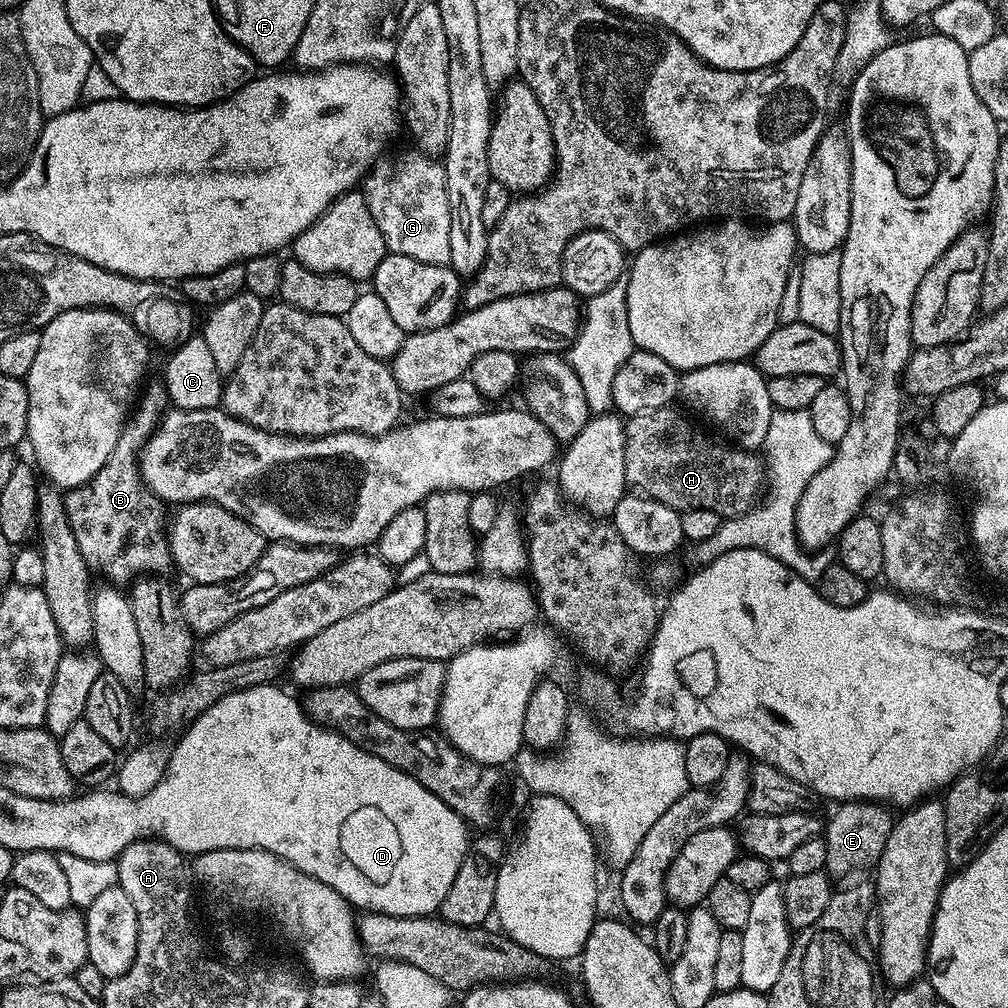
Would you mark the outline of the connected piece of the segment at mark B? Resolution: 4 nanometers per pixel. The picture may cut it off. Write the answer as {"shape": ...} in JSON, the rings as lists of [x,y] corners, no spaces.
{"shape":[[[156,382],[145,392],[143,389],[138,403],[124,422],[114,450],[110,450],[110,456],[102,468],[94,474],[92,480],[80,488],[71,489],[62,500],[74,542],[78,544],[85,563],[93,573],[101,572],[106,579],[113,580],[112,584],[116,586],[173,567],[166,520],[164,524],[166,504],[148,488],[141,475],[138,459],[138,453],[156,431],[156,425],[165,415],[169,404],[168,391],[163,383]]]}

